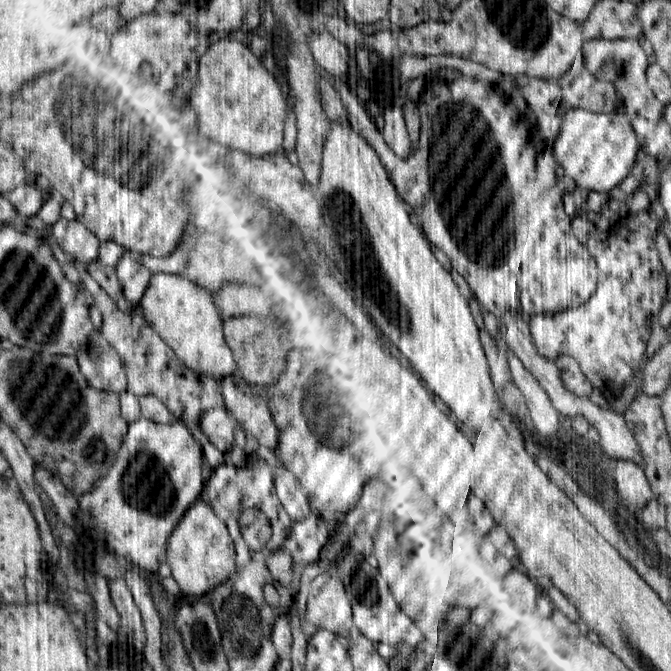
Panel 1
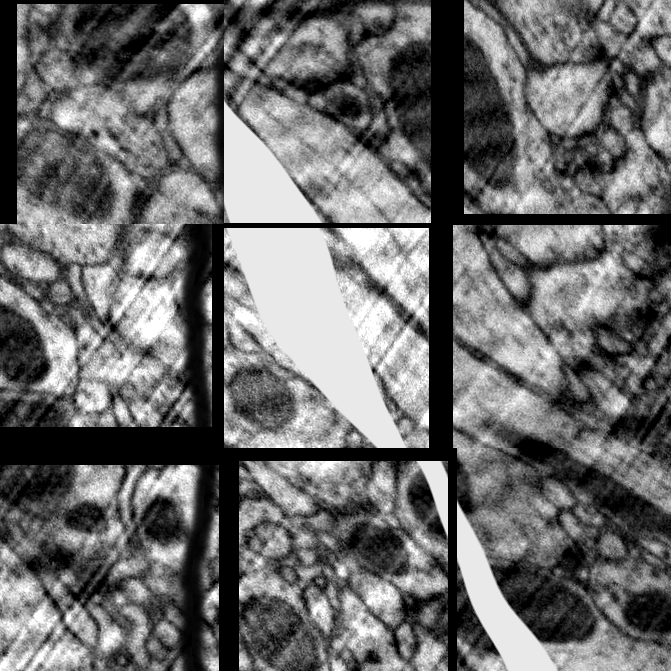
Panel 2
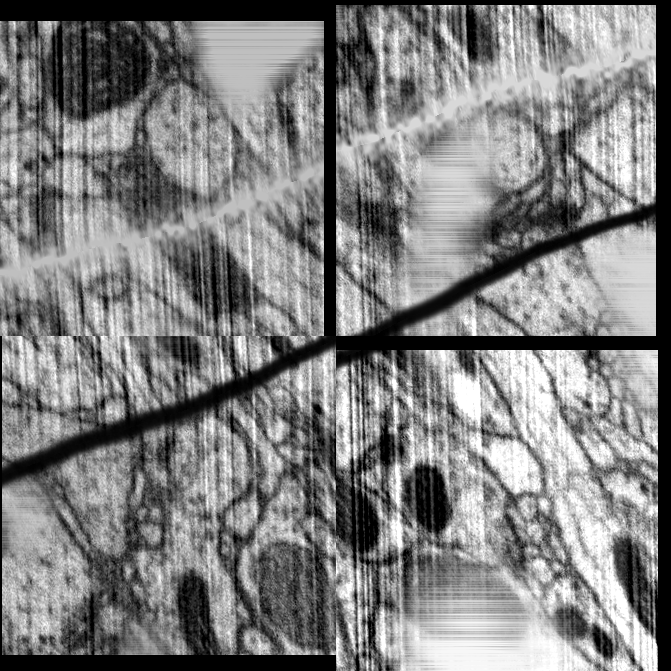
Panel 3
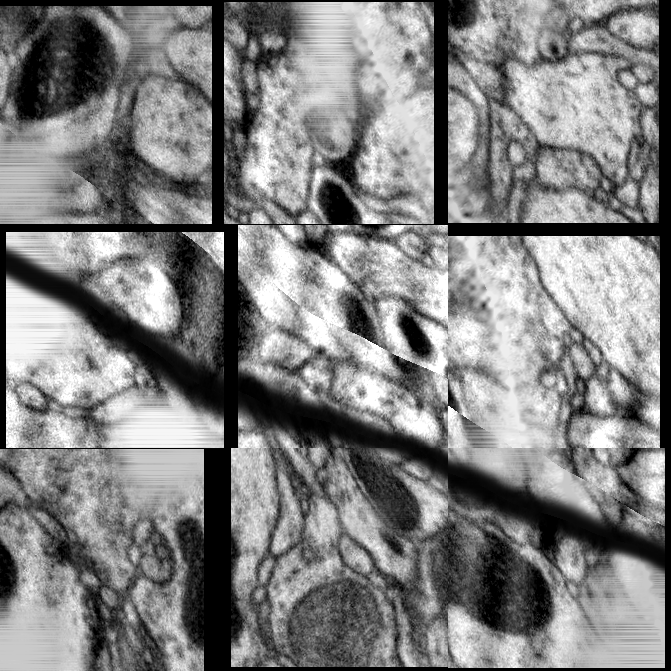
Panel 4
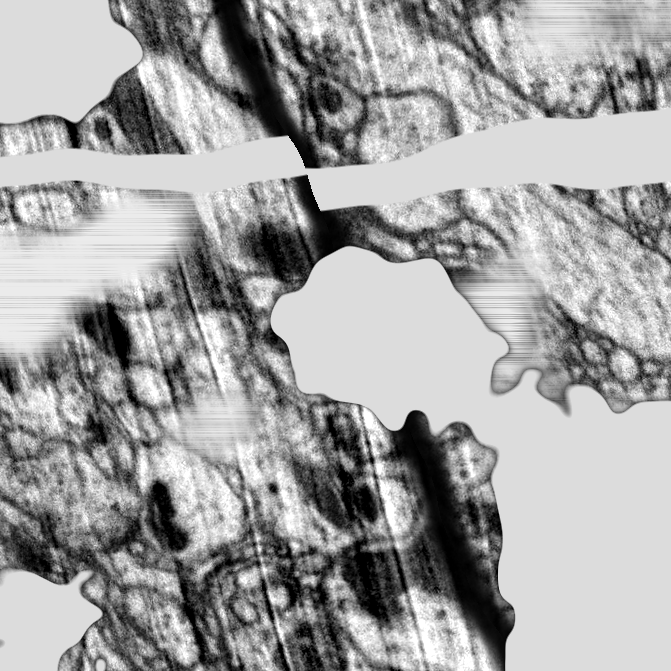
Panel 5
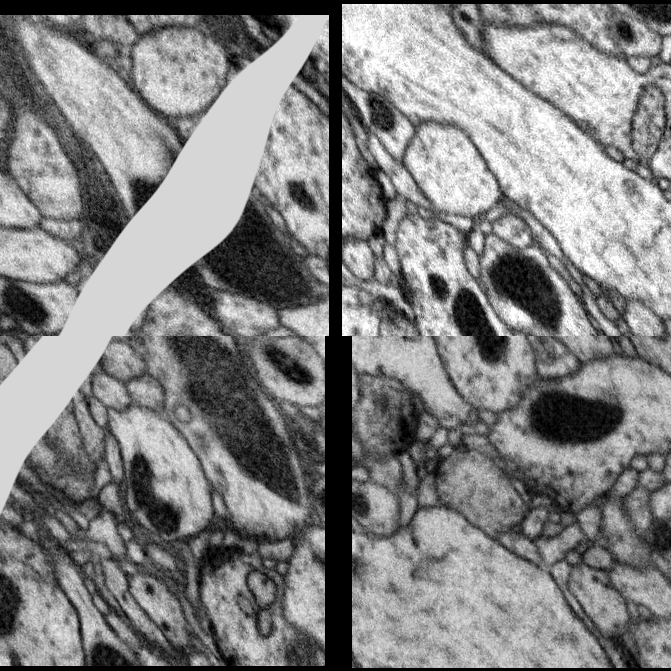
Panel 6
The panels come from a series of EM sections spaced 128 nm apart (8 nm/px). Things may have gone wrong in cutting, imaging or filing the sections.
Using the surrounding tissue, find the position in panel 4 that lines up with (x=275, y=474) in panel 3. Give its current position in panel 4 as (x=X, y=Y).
(x=319, y=501)

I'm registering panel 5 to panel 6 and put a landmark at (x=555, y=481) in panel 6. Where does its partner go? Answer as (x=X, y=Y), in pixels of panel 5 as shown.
(x=483, y=507)

